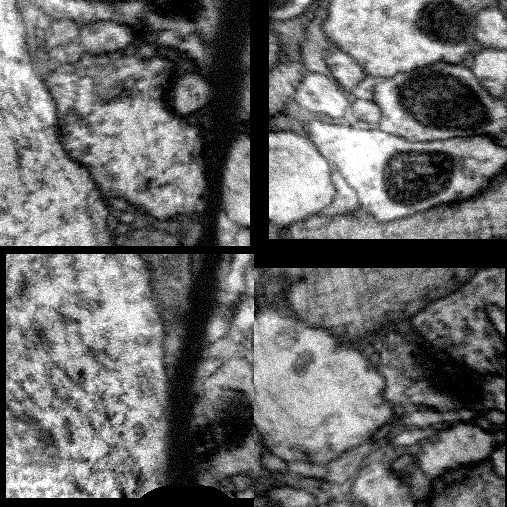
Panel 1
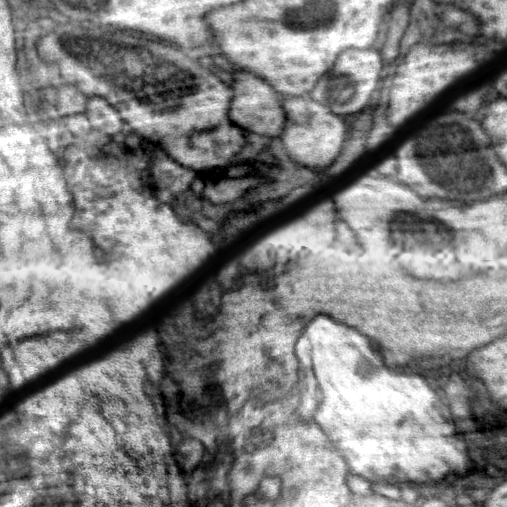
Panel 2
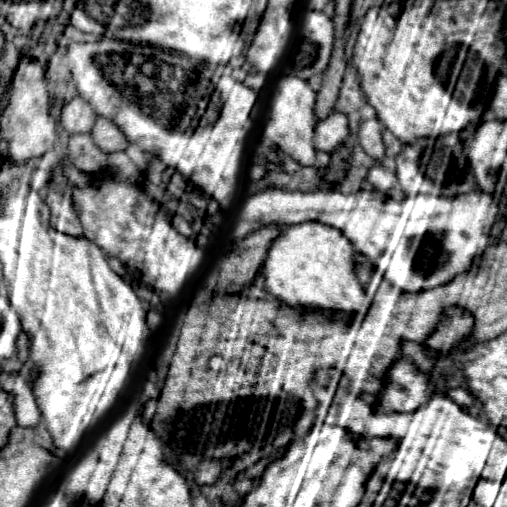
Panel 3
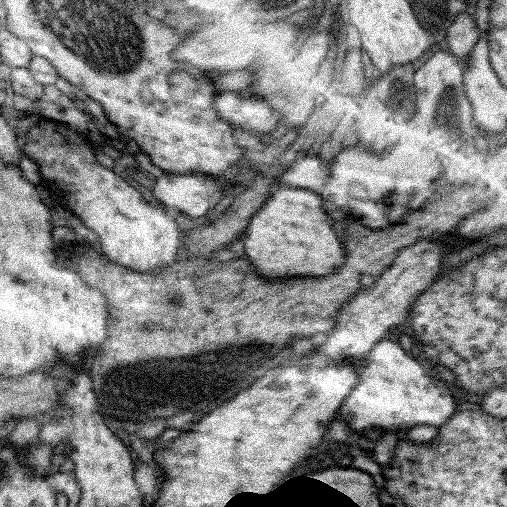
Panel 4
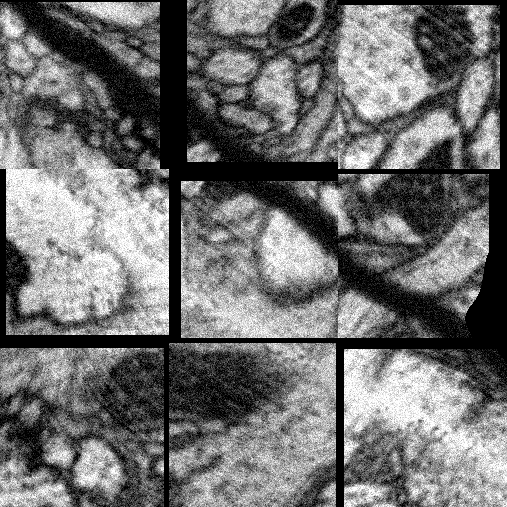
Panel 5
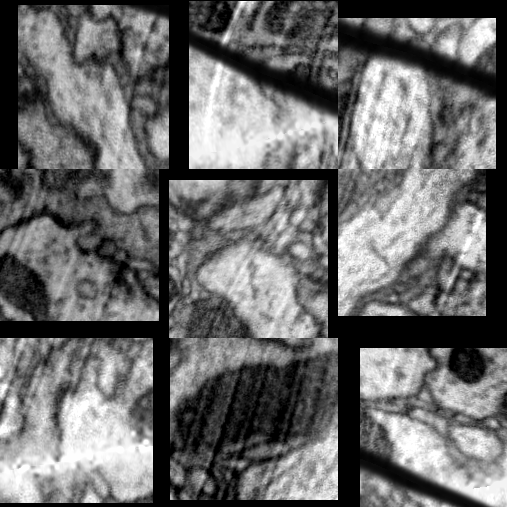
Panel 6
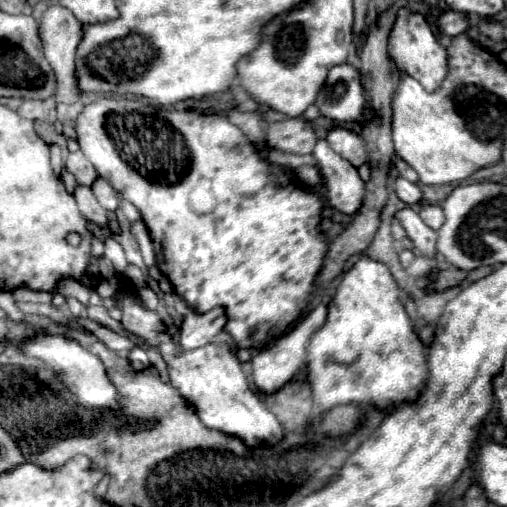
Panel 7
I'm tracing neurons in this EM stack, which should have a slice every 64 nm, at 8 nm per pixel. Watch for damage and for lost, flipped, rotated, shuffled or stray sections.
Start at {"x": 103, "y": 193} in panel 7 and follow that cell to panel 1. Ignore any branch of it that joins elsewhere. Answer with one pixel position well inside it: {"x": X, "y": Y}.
{"x": 104, "y": 38}

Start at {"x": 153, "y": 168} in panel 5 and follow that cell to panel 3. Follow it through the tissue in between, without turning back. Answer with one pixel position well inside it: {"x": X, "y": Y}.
{"x": 415, "y": 244}

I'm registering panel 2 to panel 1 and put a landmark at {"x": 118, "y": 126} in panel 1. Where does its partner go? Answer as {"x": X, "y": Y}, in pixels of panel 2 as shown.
{"x": 121, "y": 205}

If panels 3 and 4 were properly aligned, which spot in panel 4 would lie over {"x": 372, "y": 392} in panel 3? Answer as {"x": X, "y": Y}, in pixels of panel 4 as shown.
{"x": 335, "y": 328}

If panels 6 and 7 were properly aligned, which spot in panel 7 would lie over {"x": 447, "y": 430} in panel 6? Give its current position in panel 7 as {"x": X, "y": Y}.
{"x": 252, "y": 129}

